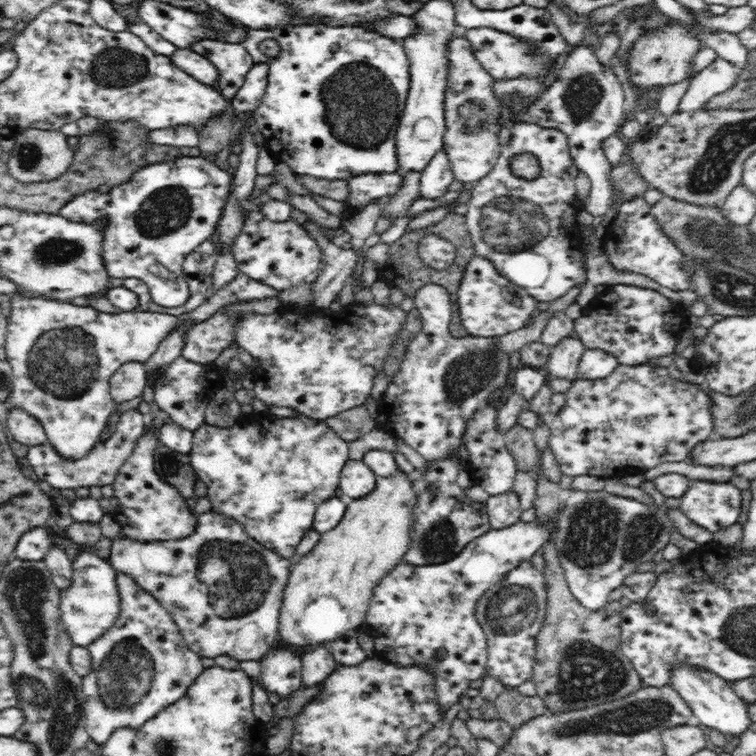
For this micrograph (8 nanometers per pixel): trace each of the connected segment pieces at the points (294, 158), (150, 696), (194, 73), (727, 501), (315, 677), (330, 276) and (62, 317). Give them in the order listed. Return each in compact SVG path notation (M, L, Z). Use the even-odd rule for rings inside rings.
M314 23L304 26L278 26L273 29L250 29L246 27L246 40L242 42L242 45L248 51L248 54L252 56L254 63L266 63L270 68L268 86L260 105L255 110L255 119L256 126L265 139L264 146L267 147L268 152L270 152L275 161L285 162L296 175L308 175L326 180L346 180L347 178L366 173L397 172L399 166L395 141L396 131L398 130L402 112L405 109L411 82L408 55L406 55L405 48L402 47L400 41L384 37L372 30L364 30L360 26L328 26ZM268 38L276 40L278 46L280 46L280 55L277 58L269 58L269 56L262 54L258 48L260 42L268 40Z
M120 572L117 574L120 614L101 637L85 646L90 653L93 672L83 678L82 689L86 700L82 710L86 715L86 731L90 735L90 740L101 746L117 728L139 729L166 706L179 701L186 694L189 686L194 684L194 680L205 670L202 657L185 644L178 625L162 604L130 576Z
M190 49L176 50L174 54L170 55L170 61L190 77L212 88L218 86L220 82L218 69L202 55L195 54Z
M691 480L679 508L702 529L714 533L738 523L741 504L741 490L729 482Z
M326 644L310 648L310 652L301 656L301 662L302 688L322 684L338 668L338 662Z
M308 220L301 225L308 236L318 243L322 253L322 268L312 283L311 306L328 311L330 303L336 299L336 295L342 290L356 266L358 254L353 248L342 249L340 246L330 244L314 221Z
M239 272L230 284L216 290L198 308L180 316L140 310L106 313L90 305L27 298L16 292L11 298L4 344L6 360L14 374L6 401L41 422L47 440L60 456L80 460L100 442L100 434L115 411L117 404L110 394L110 379L124 363L147 361L162 340L180 325L195 325L218 309L237 307L242 301L277 298L279 292Z

